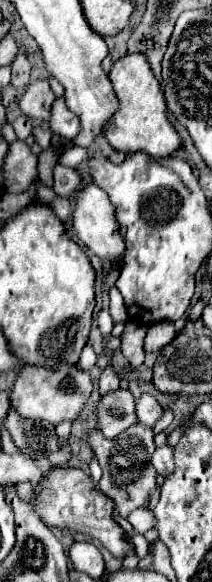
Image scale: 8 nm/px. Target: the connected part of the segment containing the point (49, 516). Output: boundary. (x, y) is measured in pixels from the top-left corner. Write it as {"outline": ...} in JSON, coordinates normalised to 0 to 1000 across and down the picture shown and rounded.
{"outline":[[[245,804],[236,814],[170,835],[170,852],[151,856],[151,866],[179,880],[179,887],[226,904],[321,907],[340,914],[396,914],[434,921],[443,928],[481,931],[547,959],[594,959],[613,948],[632,948],[632,938],[613,924],[585,918],[585,911],[538,897],[538,863],[453,842],[434,832],[425,814],[358,808],[358,804]]]}

